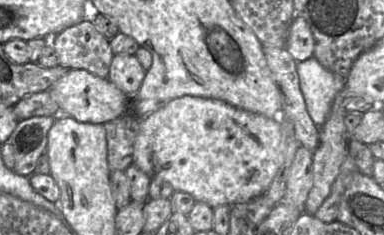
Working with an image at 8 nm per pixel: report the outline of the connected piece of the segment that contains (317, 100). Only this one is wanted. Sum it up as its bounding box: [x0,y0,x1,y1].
[296,56,345,127]

